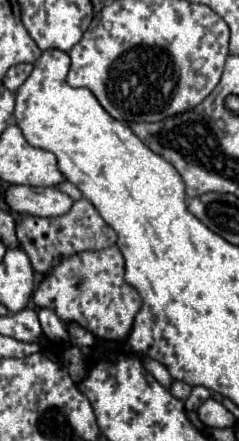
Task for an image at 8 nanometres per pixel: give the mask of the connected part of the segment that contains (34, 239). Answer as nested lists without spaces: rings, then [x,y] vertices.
[[[86,198],[76,200],[70,212],[56,218],[26,216],[20,224],[16,224],[16,236],[24,252],[28,252],[28,258],[32,260],[32,268],[42,276],[46,276],[66,256],[74,256],[90,250],[102,250],[116,244],[116,232],[100,218],[96,208]]]

